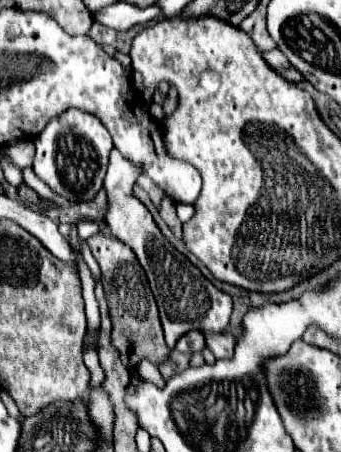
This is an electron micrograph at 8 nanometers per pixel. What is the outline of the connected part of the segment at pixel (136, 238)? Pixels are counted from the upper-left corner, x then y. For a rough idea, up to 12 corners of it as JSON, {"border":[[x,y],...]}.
{"border":[[116,148],[104,230],[144,268],[166,344],[224,332],[232,298],[160,232]]}

